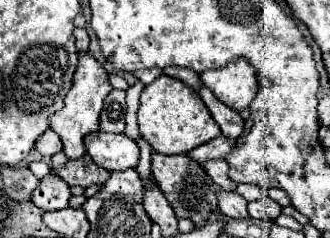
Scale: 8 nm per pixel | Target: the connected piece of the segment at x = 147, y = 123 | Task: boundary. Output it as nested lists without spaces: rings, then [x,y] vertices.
[[[165,74],[143,88],[137,120],[143,138],[151,144],[153,150],[161,154],[187,154],[189,150],[221,134],[217,122],[211,118],[199,94],[193,92],[189,86],[185,86],[181,80],[175,80]]]

